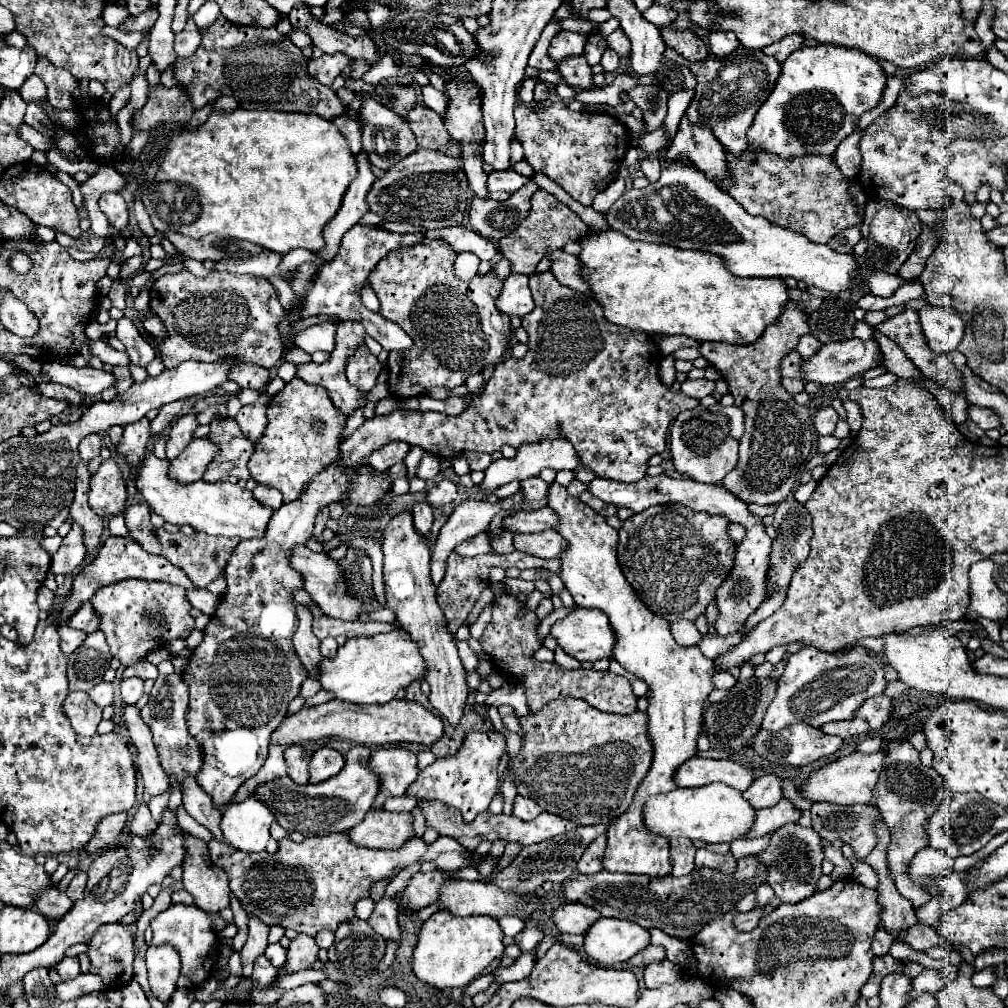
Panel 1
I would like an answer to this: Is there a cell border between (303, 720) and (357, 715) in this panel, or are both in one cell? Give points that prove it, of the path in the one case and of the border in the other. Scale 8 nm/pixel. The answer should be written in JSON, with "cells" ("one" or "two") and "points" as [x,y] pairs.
{"cells":"one","points":[[309,725]]}

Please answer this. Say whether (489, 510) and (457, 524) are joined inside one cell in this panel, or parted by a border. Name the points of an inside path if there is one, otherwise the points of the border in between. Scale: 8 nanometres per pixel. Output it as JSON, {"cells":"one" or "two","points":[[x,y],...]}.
{"cells":"one","points":[[470,513]]}

